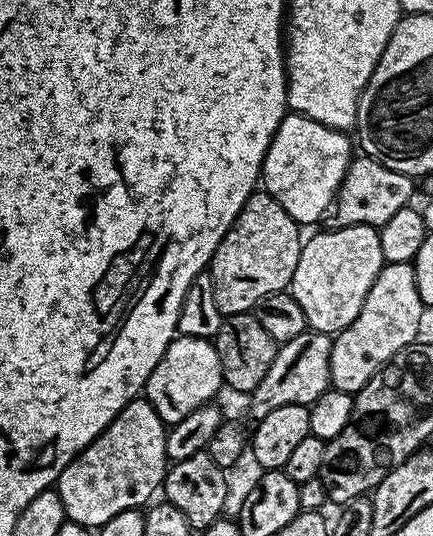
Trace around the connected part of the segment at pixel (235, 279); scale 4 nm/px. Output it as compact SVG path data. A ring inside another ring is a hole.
M254 192L215 248L207 267L219 312L223 316L247 314L255 304L259 304L259 300L263 300L263 296L271 296L280 290L288 291L295 276L295 264L299 264L302 245L302 227L287 216L283 204L267 193Z

